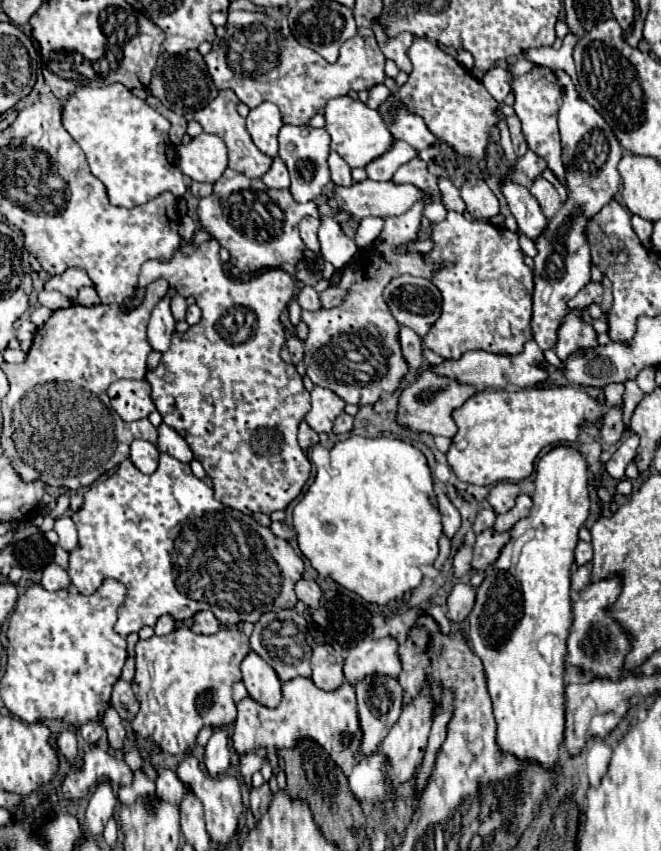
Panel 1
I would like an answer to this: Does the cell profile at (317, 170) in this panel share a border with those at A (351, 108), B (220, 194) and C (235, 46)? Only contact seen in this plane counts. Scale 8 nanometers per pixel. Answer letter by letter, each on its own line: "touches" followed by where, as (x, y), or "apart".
A: touches (329, 137)
B: touches (297, 201)
C: touches (295, 125)

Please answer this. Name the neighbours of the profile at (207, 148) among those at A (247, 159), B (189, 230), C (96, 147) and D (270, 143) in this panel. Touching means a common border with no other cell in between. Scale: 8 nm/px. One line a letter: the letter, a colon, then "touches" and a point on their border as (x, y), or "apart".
A: touches (223, 142)
B: apart
C: touches (177, 166)
D: apart

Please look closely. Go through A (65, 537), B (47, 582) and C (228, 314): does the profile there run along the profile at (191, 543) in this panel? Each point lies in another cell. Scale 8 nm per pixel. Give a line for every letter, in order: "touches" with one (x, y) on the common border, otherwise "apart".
A: touches (77, 534)
B: touches (70, 578)
C: touches (224, 502)

